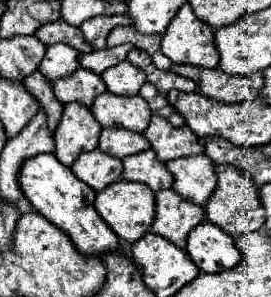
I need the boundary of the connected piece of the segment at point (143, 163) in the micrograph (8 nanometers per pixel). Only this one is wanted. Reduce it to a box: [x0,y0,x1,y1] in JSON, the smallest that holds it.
[123,150,171,192]

